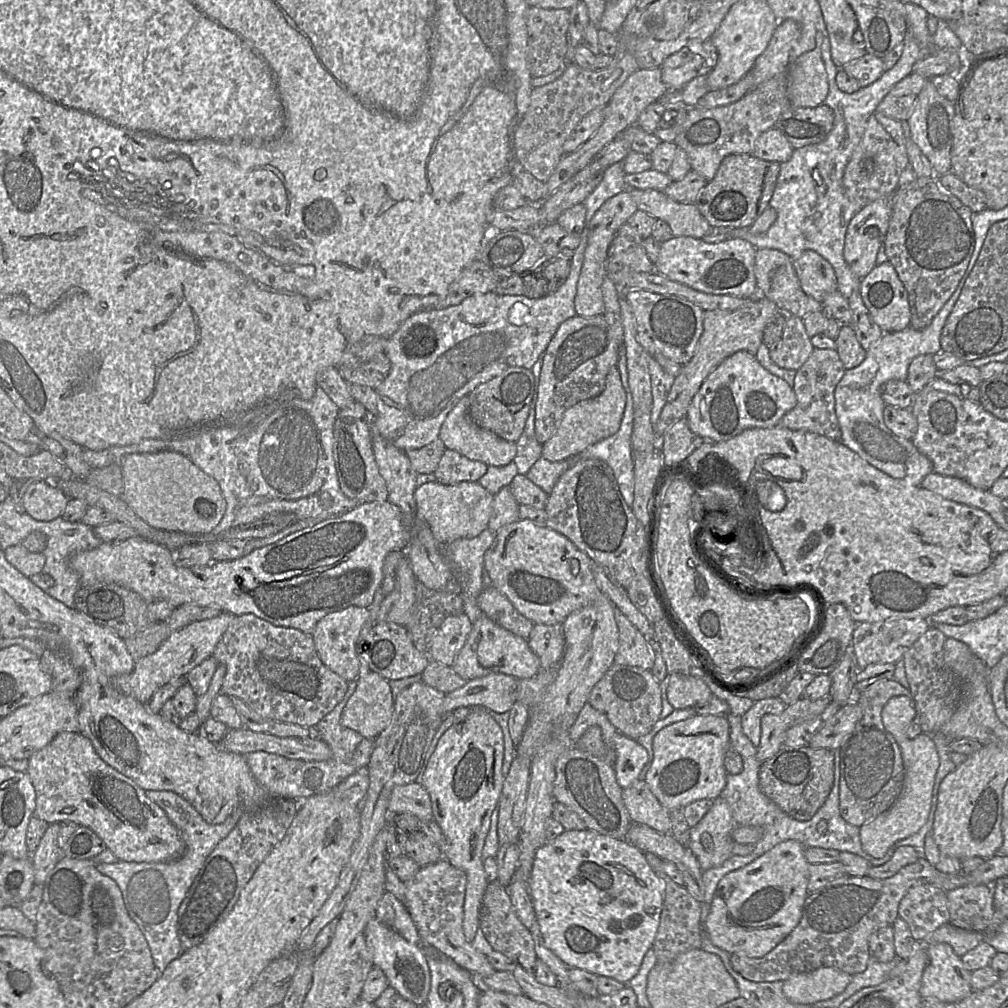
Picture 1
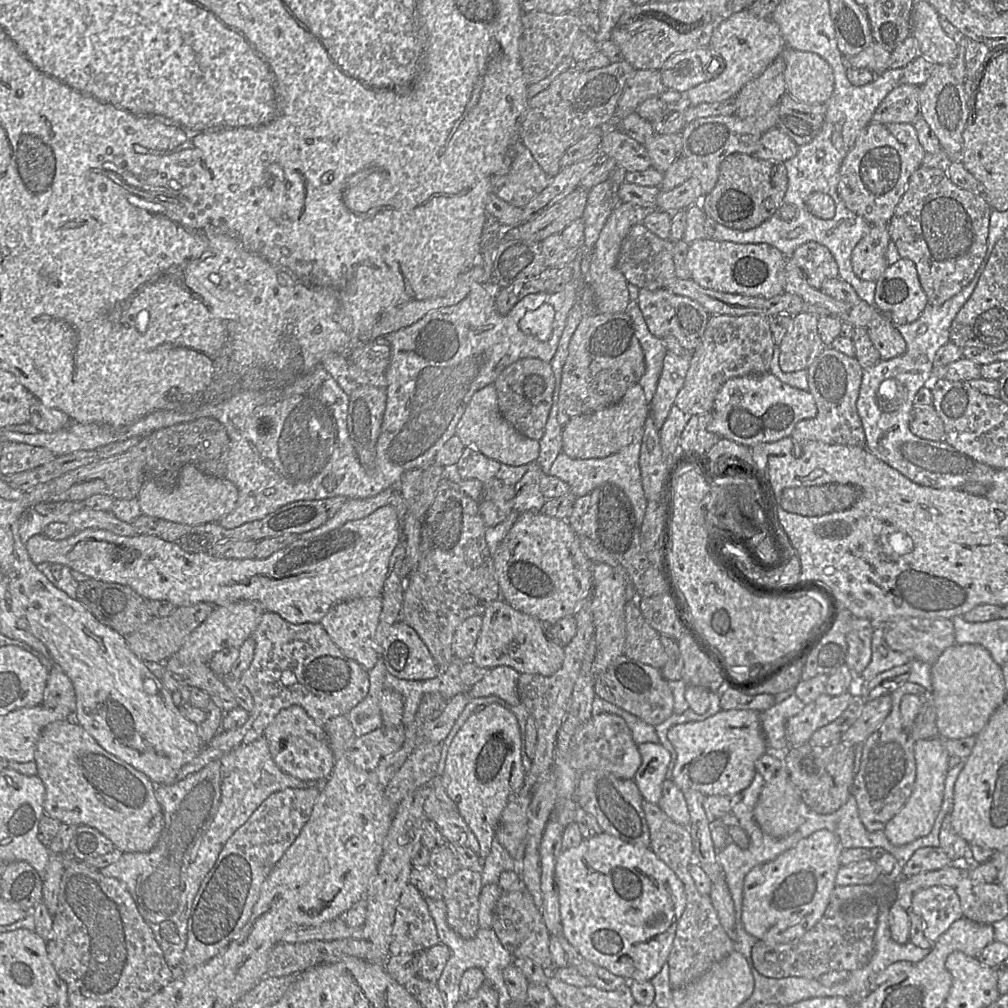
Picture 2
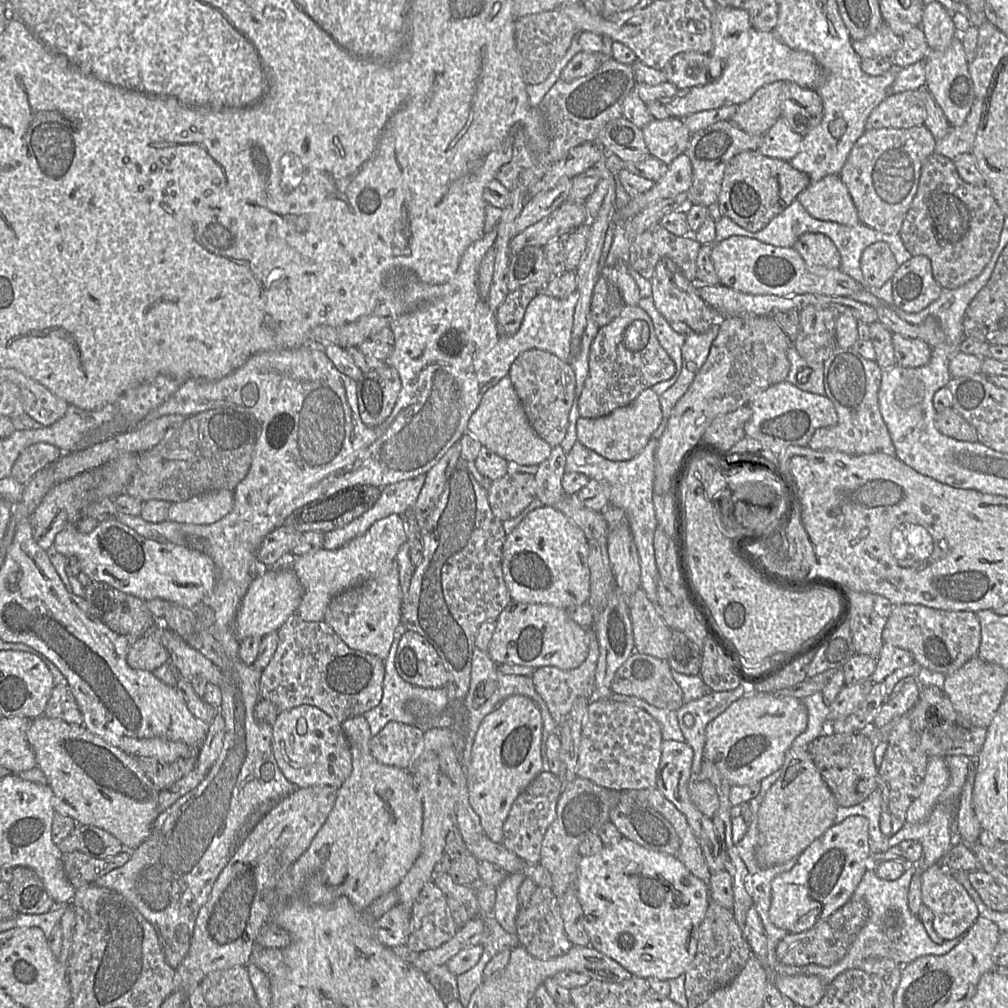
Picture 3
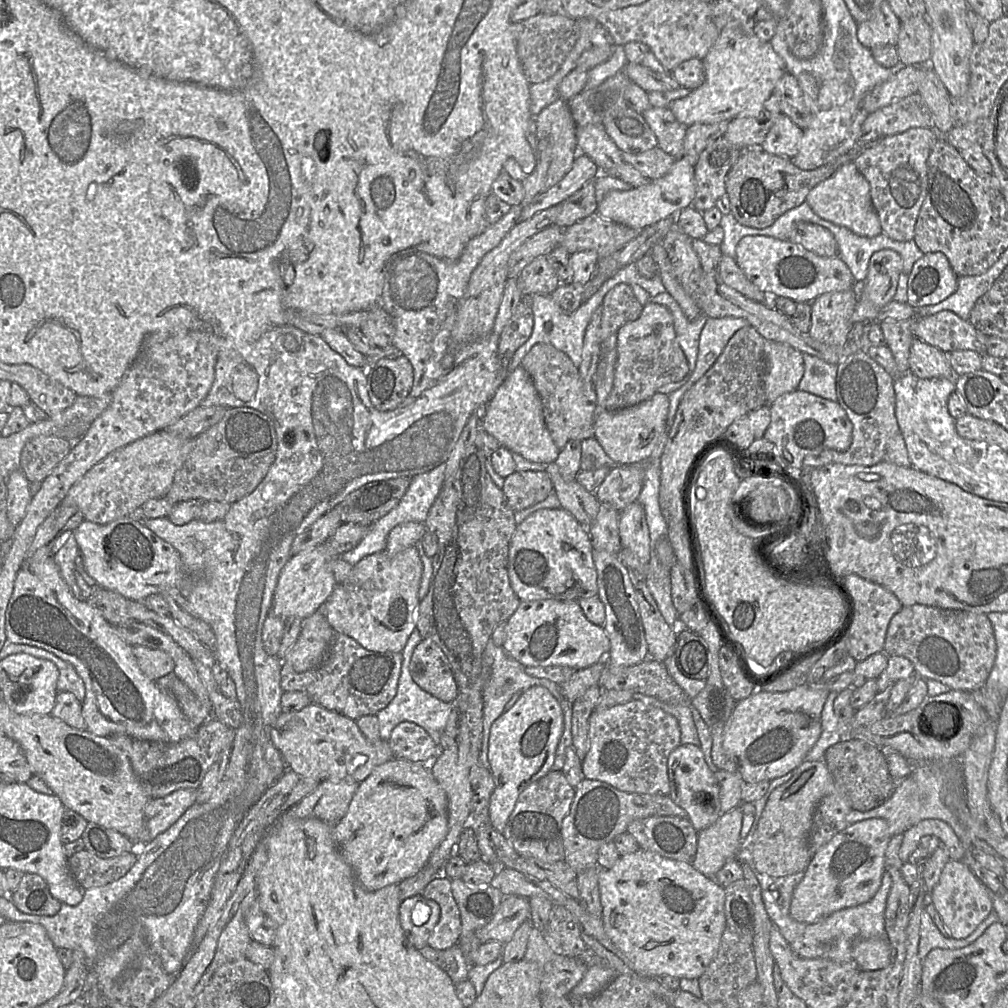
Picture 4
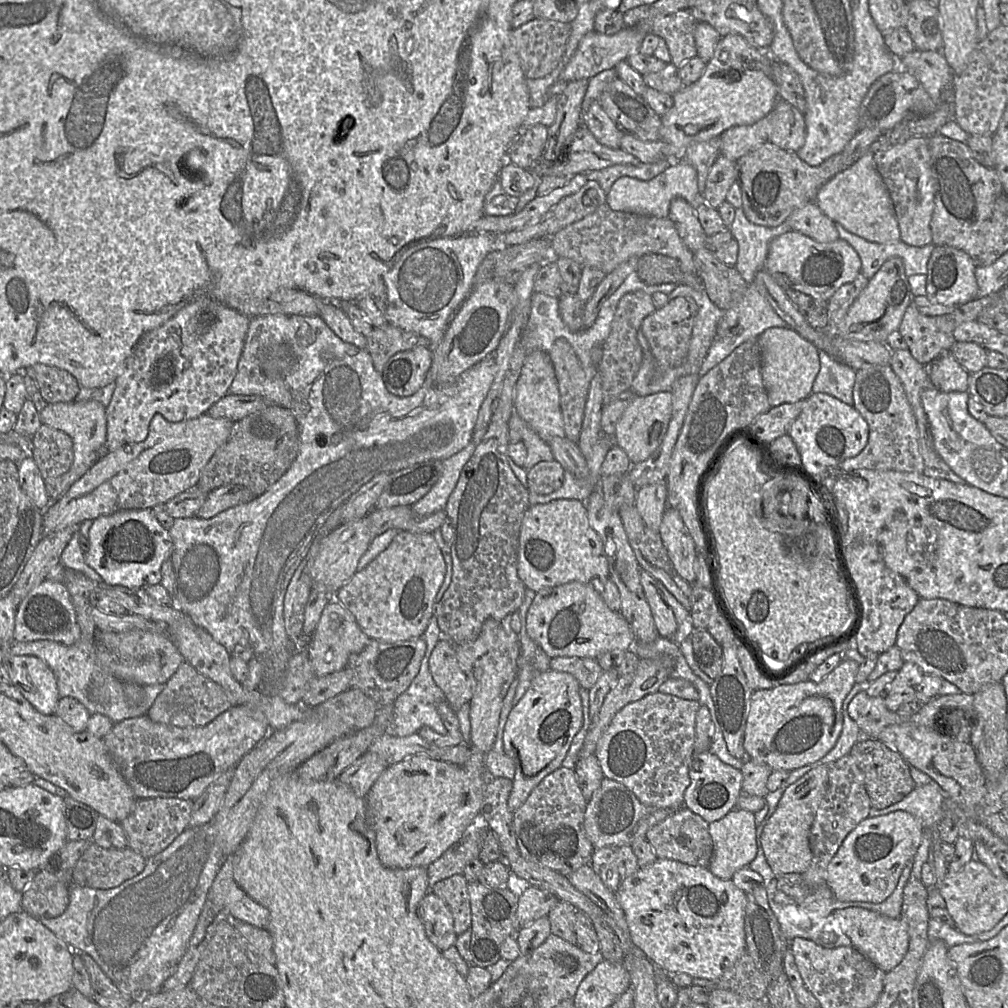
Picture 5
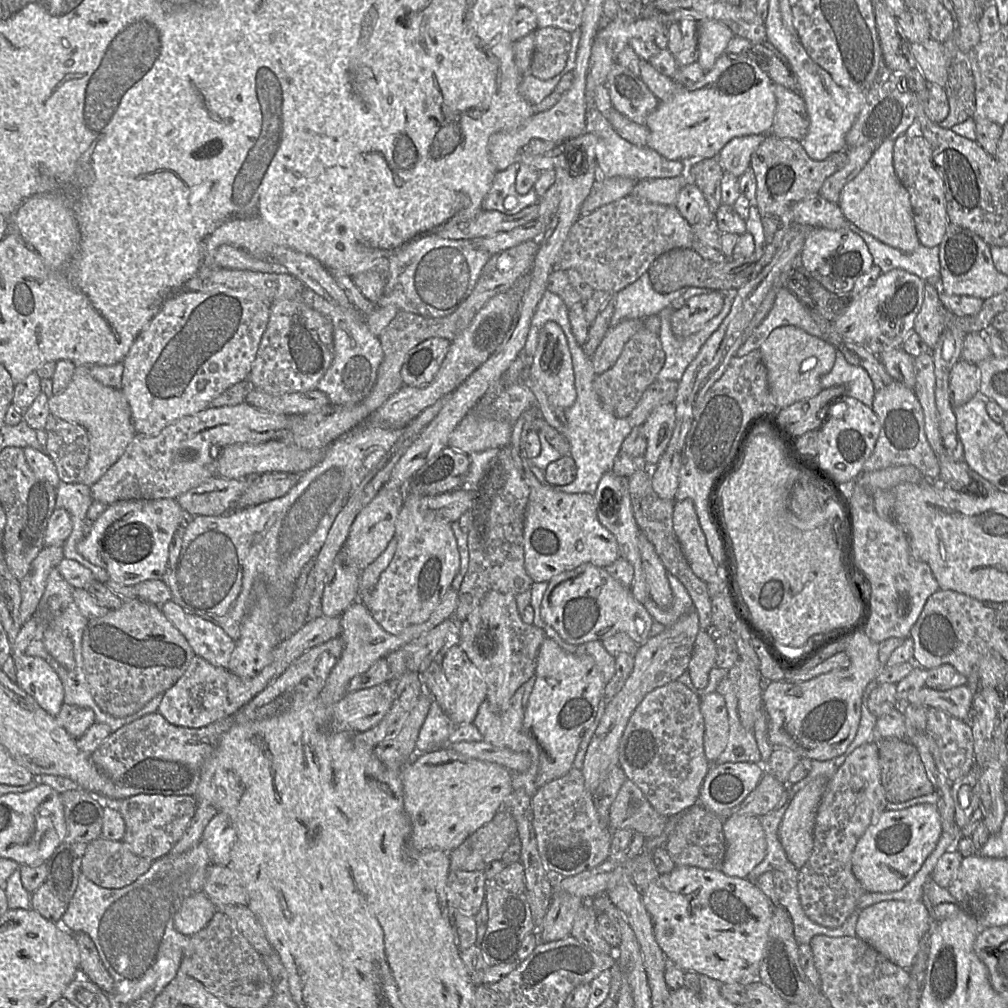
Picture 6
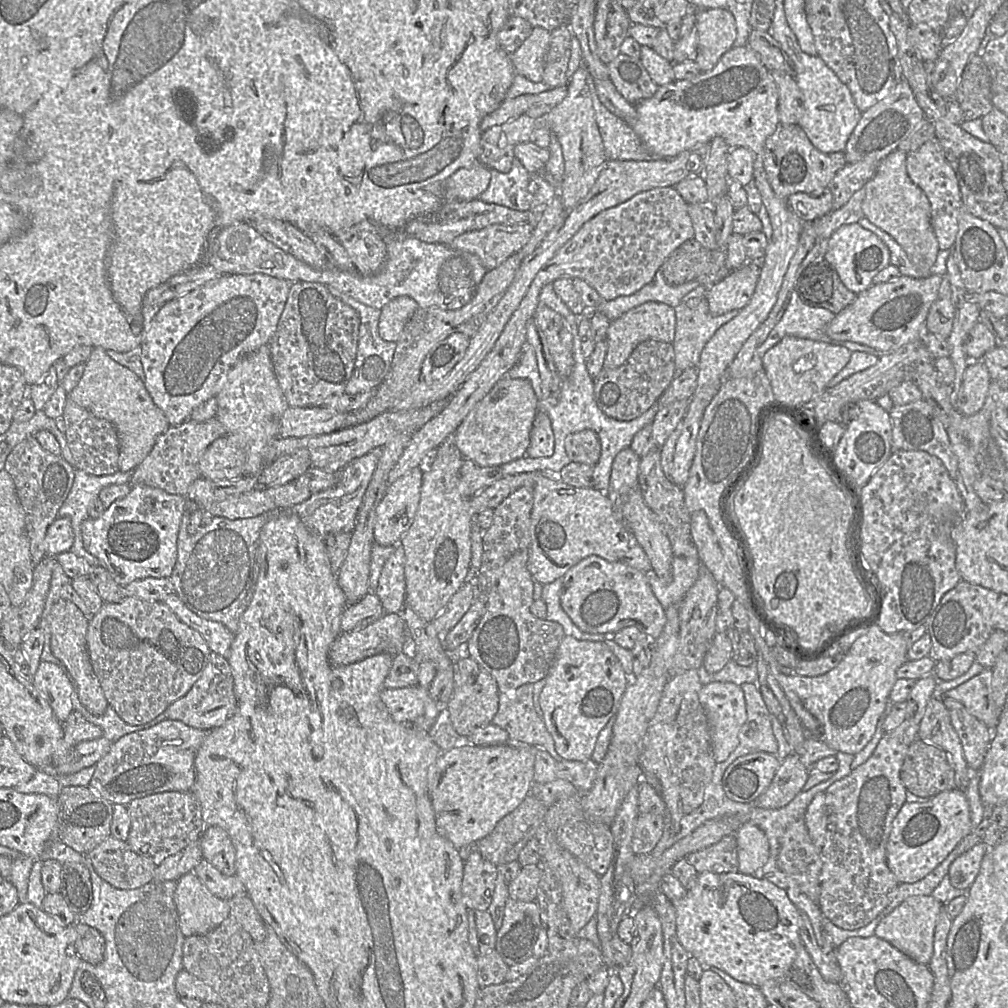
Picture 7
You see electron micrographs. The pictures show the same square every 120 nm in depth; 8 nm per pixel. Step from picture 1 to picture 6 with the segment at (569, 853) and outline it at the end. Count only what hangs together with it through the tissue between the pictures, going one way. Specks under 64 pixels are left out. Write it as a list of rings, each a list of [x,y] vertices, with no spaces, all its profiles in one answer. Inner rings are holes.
[[[677,865],[646,888],[641,888],[641,895],[652,919],[655,940],[670,964],[722,984],[759,981],[759,966],[767,944],[774,905],[754,883],[716,870]]]

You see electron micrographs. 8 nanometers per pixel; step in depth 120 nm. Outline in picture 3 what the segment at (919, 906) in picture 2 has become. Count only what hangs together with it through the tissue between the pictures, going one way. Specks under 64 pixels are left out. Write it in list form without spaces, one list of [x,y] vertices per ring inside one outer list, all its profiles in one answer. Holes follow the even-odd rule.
[[[935,864],[921,875],[921,896],[923,905],[933,913],[933,928],[944,940],[962,936],[980,916],[977,905],[967,890],[950,870]]]

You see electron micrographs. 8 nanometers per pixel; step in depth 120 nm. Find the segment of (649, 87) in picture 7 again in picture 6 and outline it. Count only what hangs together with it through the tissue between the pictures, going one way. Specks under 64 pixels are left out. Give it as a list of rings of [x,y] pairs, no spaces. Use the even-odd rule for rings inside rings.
[[[620,64],[613,65],[605,85],[612,107],[637,124],[646,124],[648,115],[659,105],[659,100],[640,76]]]

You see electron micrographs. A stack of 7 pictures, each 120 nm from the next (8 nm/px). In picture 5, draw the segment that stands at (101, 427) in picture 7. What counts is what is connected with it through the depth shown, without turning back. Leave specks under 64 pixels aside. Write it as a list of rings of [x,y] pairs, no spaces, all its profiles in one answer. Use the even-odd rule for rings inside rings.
[[[42,424],[31,438],[31,457],[44,479],[57,478],[72,466],[74,447],[63,431]]]

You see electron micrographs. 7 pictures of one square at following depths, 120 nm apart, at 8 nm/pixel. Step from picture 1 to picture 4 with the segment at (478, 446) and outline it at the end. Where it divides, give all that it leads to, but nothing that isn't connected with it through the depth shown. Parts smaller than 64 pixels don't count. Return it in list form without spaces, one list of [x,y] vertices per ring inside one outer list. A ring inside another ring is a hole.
[[[521,366],[508,373],[483,408],[481,428],[492,435],[501,447],[532,462],[549,464],[560,452],[546,427],[541,398],[529,374]]]

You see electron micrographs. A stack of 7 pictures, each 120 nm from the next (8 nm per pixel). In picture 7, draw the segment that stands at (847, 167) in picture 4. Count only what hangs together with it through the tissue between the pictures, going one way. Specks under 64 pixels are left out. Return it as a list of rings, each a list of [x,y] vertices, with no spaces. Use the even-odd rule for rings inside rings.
[[[896,149],[878,163],[876,173],[864,185],[866,194],[862,210],[864,218],[892,236],[924,277],[928,277],[940,248],[931,224],[929,199],[909,177],[906,156],[905,152]]]

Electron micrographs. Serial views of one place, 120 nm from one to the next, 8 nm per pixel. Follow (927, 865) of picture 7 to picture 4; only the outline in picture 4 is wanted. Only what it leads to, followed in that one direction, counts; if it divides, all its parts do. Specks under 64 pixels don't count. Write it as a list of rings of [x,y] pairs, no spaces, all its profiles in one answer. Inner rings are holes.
[[[871,818],[850,824],[835,834],[815,852],[803,871],[803,878],[795,887],[789,906],[790,916],[802,923],[815,923],[831,913],[870,901],[880,888],[885,863],[885,852],[892,835],[886,820]]]

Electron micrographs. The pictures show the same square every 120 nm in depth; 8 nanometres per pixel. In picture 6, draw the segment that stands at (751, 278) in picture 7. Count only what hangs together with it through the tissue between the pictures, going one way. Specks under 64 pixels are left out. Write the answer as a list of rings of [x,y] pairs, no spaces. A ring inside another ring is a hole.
[[[719,291],[696,295],[675,310],[670,318],[671,330],[677,339],[684,339],[699,331],[717,316],[725,303],[726,294]]]

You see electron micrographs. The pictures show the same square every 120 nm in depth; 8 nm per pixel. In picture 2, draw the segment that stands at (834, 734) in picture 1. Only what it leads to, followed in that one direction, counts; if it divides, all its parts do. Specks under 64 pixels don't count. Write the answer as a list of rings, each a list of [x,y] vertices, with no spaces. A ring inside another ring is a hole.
[[[890,692],[881,697],[867,700],[859,718],[842,735],[841,741],[856,745],[865,741],[876,731],[892,708]]]

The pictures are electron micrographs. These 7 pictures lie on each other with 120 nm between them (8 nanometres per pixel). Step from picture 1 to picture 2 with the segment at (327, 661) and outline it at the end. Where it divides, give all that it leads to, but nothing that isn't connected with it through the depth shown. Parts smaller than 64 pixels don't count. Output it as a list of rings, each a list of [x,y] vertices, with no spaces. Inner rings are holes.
[[[381,596],[371,598],[356,598],[335,605],[321,620],[331,640],[350,659],[355,660],[369,672],[380,660],[379,646],[376,640],[376,630],[382,611]]]

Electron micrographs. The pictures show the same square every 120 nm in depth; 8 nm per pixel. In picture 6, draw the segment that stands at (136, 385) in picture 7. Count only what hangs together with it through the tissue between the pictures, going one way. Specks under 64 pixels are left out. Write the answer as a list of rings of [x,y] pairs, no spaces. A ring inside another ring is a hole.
[[[79,365],[73,375],[66,390],[57,396],[50,396],[48,400],[50,415],[65,420],[67,422],[83,427],[89,438],[90,452],[81,484],[91,486],[97,482],[106,471],[123,455],[128,445],[136,436],[136,431],[132,422],[131,409],[129,403],[120,389],[114,389],[103,385],[90,374],[90,366]]]

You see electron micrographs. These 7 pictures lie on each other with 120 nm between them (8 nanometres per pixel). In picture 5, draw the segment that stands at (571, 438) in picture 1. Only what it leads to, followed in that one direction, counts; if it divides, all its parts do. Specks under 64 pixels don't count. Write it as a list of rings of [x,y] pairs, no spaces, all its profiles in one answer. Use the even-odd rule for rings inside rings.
[[[670,391],[634,397],[629,401],[616,424],[615,432],[612,436],[614,445],[626,452],[632,464],[645,461],[662,442],[671,418],[671,410]]]

